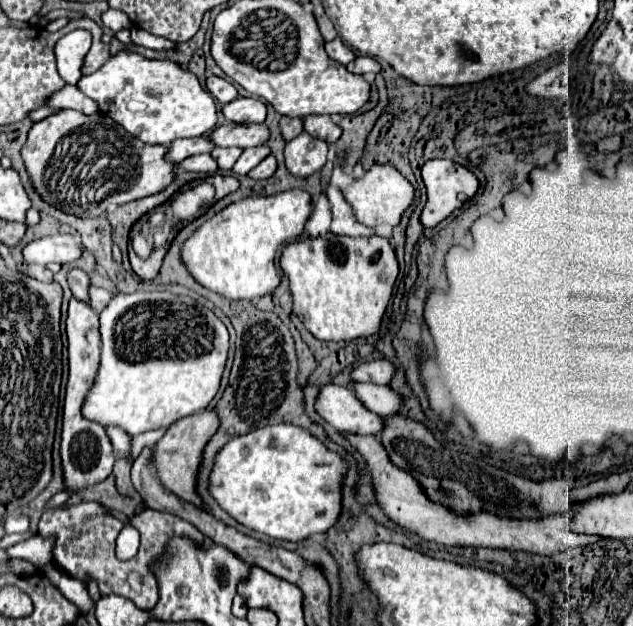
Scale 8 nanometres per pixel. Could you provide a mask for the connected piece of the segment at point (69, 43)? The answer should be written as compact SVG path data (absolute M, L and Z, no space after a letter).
M76 29L76 31L64 35L56 43L54 53L56 55L57 70L66 83L76 85L78 77L82 77L80 67L82 67L84 55L90 49L90 43L92 43L90 33L82 31L82 29Z

